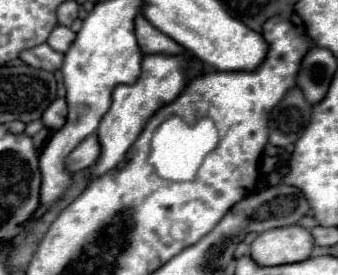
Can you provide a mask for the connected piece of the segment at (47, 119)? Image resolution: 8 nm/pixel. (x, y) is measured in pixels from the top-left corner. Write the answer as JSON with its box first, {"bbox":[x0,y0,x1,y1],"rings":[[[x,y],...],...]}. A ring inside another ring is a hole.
{"bbox":[43,97,67,129],"rings":[[[57,97],[47,109],[45,109],[45,113],[43,113],[43,125],[45,127],[49,127],[49,129],[59,129],[59,127],[63,127],[63,121],[65,121],[65,117],[67,117],[67,103],[65,103],[65,99],[61,99],[61,97]]]}

